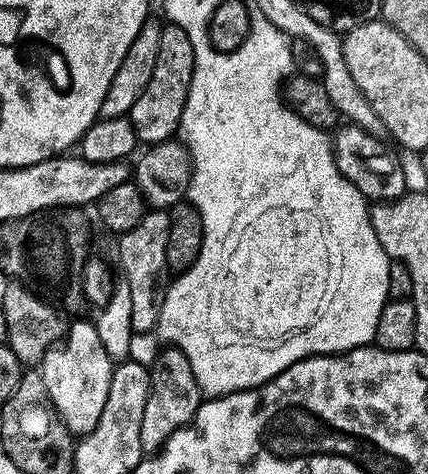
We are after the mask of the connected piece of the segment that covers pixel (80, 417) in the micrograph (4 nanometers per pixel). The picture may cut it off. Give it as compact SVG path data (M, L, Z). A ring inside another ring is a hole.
M83 319L70 322L63 340L49 350L41 362L41 373L46 378L50 403L59 420L75 435L85 434L93 427L97 427L97 419L101 419L101 411L105 411L105 401L109 399L109 383L113 368L111 357L101 344L101 338L97 336L94 324L90 320L79 320Z

